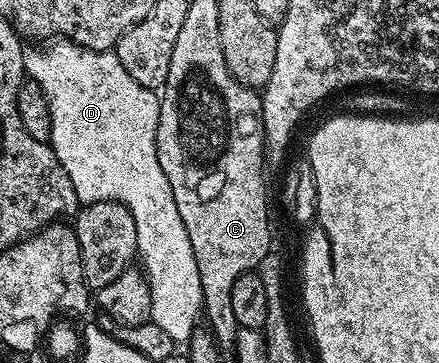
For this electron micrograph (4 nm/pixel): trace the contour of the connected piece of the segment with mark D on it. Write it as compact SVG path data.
M66 39L51 41L46 52L27 49L25 75L40 84L48 100L50 118L49 144L68 174L79 203L90 205L98 202L122 203L130 210L134 246L142 260L141 267L147 278L152 296L151 321L163 328L175 343L189 341L197 329L197 320L203 313L203 292L200 288L198 269L192 256L192 244L184 228L172 188L156 152L156 129L159 128L159 95L138 84L120 63L115 51L92 50Z

